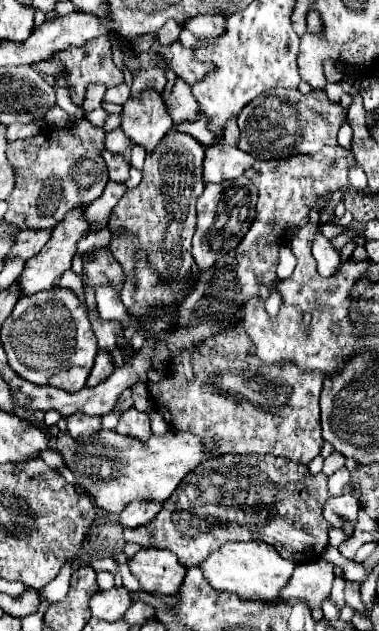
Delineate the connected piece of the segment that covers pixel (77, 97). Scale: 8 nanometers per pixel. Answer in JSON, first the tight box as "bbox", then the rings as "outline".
{"bbox":[52,37,124,107],"outline":[[[106,37],[92,39],[82,47],[68,47],[66,51],[58,51],[58,55],[52,55],[52,59],[64,63],[64,79],[68,81],[70,99],[76,107],[82,105],[88,85],[102,83],[106,89],[110,89],[124,83],[124,73],[114,65]]]}

